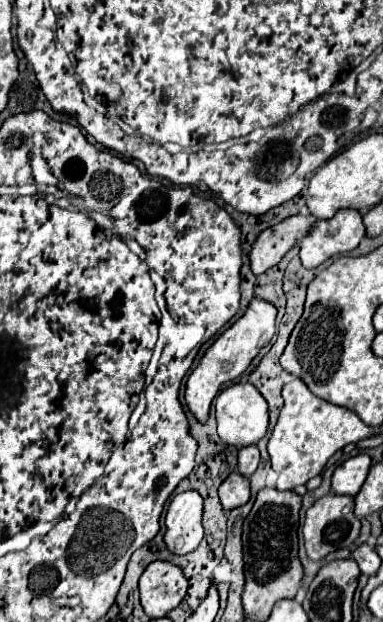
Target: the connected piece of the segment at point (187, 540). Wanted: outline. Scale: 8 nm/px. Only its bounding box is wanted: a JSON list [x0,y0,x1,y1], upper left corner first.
[165,492,203,554]

